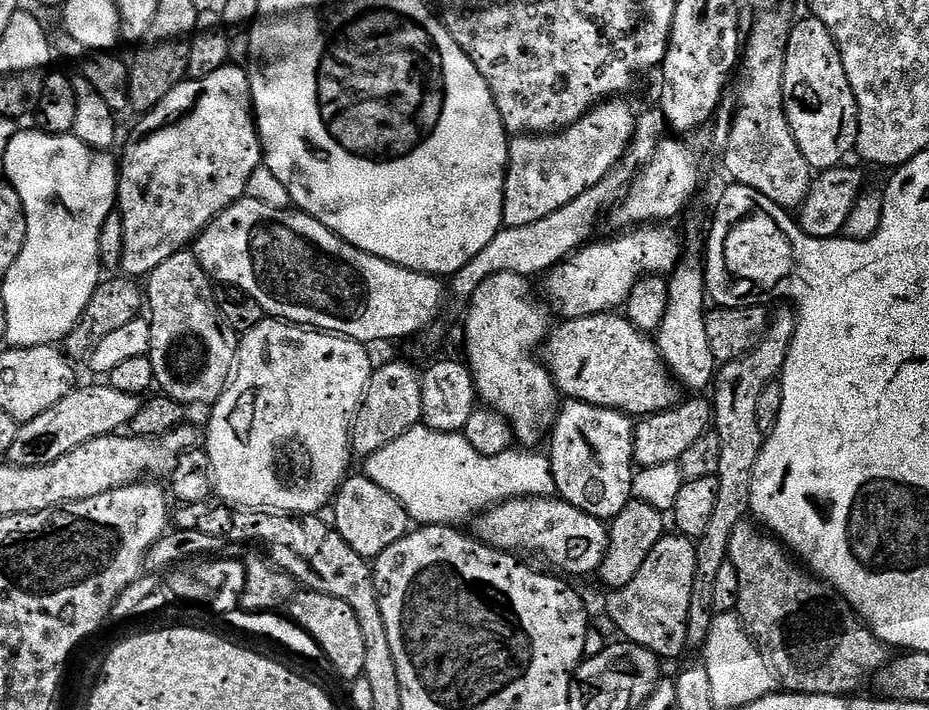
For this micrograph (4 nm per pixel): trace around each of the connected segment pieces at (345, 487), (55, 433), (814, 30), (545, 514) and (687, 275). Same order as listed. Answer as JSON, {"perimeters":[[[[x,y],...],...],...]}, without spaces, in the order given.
{"perimeters":[[[[352,474],[345,479],[340,486],[340,491],[334,497],[334,508],[335,504],[336,520],[334,519],[334,527],[336,533],[346,541],[350,550],[354,550],[363,560],[375,561],[376,557],[383,554],[390,546],[394,546],[394,542],[398,542],[410,531],[408,511],[404,509],[402,502],[394,494],[383,489],[378,482],[374,482],[363,474],[357,474],[357,476]]],[[[107,382],[92,384],[89,388],[80,387],[73,387],[72,393],[62,398],[62,402],[50,406],[46,414],[38,414],[38,418],[17,427],[14,446],[10,446],[7,455],[11,463],[18,466],[45,464],[54,458],[62,458],[62,454],[70,454],[70,450],[94,438],[119,433],[123,424],[124,427],[131,425],[142,403],[135,391],[114,388]]],[[[815,18],[800,20],[791,25],[788,33],[788,49],[784,55],[784,109],[788,115],[788,125],[798,142],[798,150],[814,170],[835,168],[841,163],[844,151],[849,151],[855,141],[860,123],[860,108],[856,105],[856,95],[846,74],[846,66],[840,57],[840,47],[831,30]]],[[[526,496],[508,500],[504,504],[493,504],[491,508],[479,513],[475,517],[474,523],[476,523],[474,535],[483,544],[488,544],[492,548],[499,548],[501,552],[513,554],[541,552],[542,555],[552,559],[558,567],[569,568],[572,572],[595,573],[599,569],[600,563],[604,561],[605,554],[608,553],[609,525],[596,516],[578,510],[563,498]]],[[[681,259],[675,272],[667,277],[668,305],[654,343],[660,349],[669,372],[681,385],[688,388],[704,388],[712,380],[718,361],[710,350],[710,338],[706,334],[706,266],[696,259]]]]}

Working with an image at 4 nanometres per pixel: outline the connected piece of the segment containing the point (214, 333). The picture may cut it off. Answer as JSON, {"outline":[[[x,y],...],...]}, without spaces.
{"outline":[[[185,250],[166,258],[166,262],[148,273],[146,283],[146,308],[152,311],[152,329],[147,329],[146,332],[150,338],[147,356],[152,359],[158,388],[160,384],[159,391],[185,406],[211,405],[222,395],[228,384],[234,371],[238,347],[237,333],[229,330],[221,317],[214,288],[212,292],[213,281],[198,262],[195,251]]]}

